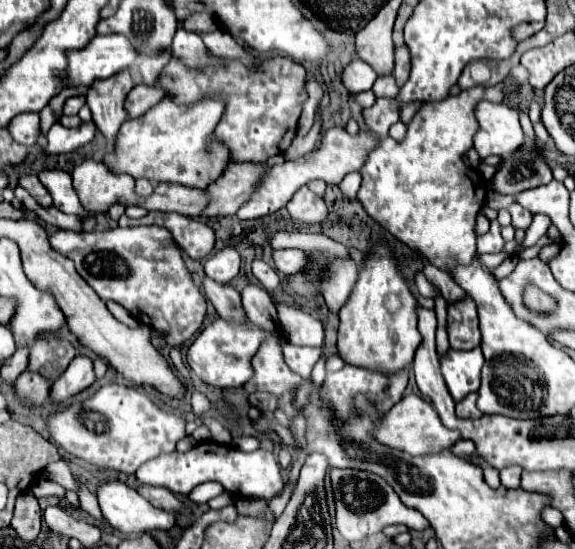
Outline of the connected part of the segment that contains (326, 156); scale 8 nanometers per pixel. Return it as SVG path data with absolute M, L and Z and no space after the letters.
M331 128L325 132L323 140L321 140L321 148L315 150L315 152L309 152L297 160L291 160L291 162L283 162L279 166L273 166L269 168L269 174L265 176L265 180L261 182L257 194L251 196L251 200L241 206L241 210L237 212L237 216L241 220L255 220L255 218L265 218L273 212L277 212L279 208L283 208L291 196L301 188L305 186L309 180L315 180L315 178L321 178L325 180L327 184L331 182L341 182L345 174L349 172L355 172L363 166L365 162L365 156L367 152L375 146L375 140L367 134L357 134L357 136L349 136L343 128Z

